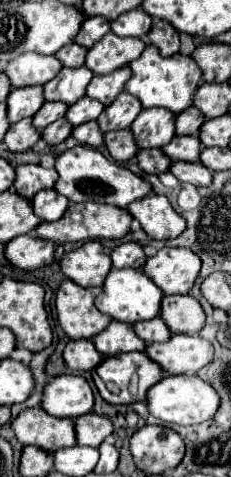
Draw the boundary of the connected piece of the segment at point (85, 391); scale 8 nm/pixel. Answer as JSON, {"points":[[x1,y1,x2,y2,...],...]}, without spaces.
{"points":[[59,375,43,389,41,407,54,417,79,417,91,411,93,391,79,375]]}

